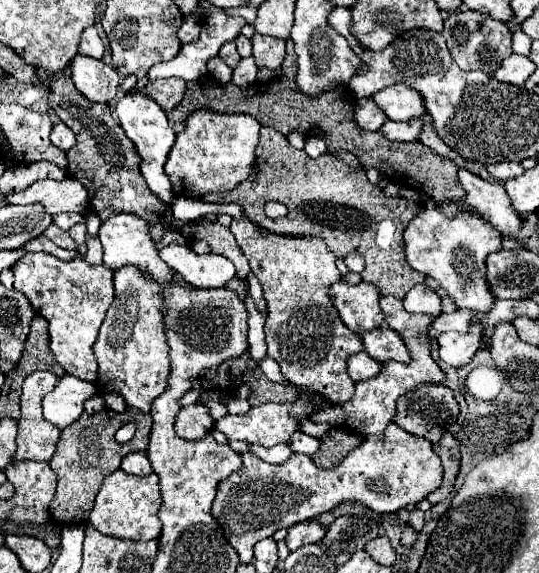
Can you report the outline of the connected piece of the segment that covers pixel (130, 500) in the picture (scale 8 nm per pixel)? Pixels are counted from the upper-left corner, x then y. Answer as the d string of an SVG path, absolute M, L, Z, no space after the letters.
M119 469L105 477L103 487L97 493L95 507L89 515L89 523L101 533L111 537L149 541L161 535L161 521L157 517L159 507L161 507L159 477L155 473L151 473L149 477L135 477Z

